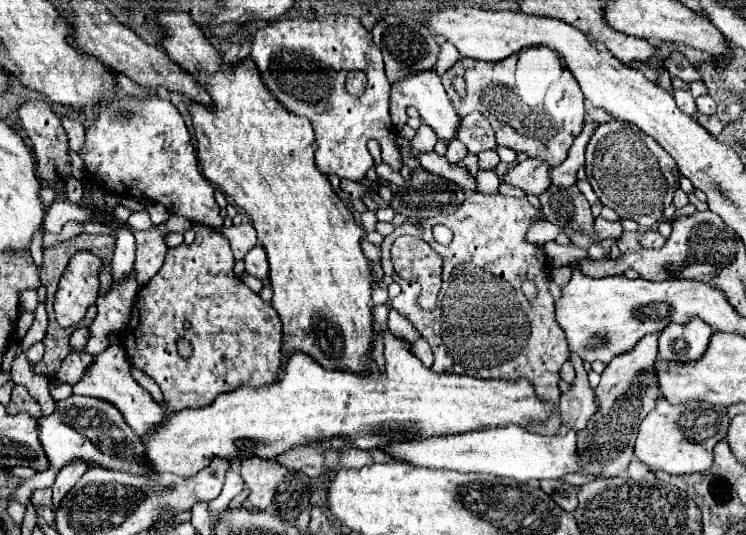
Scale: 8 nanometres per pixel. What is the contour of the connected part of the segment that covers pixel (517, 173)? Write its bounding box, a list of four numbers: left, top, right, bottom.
[504,158,550,194]

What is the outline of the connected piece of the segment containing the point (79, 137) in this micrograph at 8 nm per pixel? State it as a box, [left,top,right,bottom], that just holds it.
[62,114,84,152]

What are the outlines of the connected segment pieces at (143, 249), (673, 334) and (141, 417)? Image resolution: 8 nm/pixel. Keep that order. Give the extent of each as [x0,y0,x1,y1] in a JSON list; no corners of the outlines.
[[136,214,192,286],[660,318,714,364],[72,344,166,436]]

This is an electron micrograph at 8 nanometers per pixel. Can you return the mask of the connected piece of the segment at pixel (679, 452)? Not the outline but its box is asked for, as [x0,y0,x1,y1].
[634,398,730,474]

